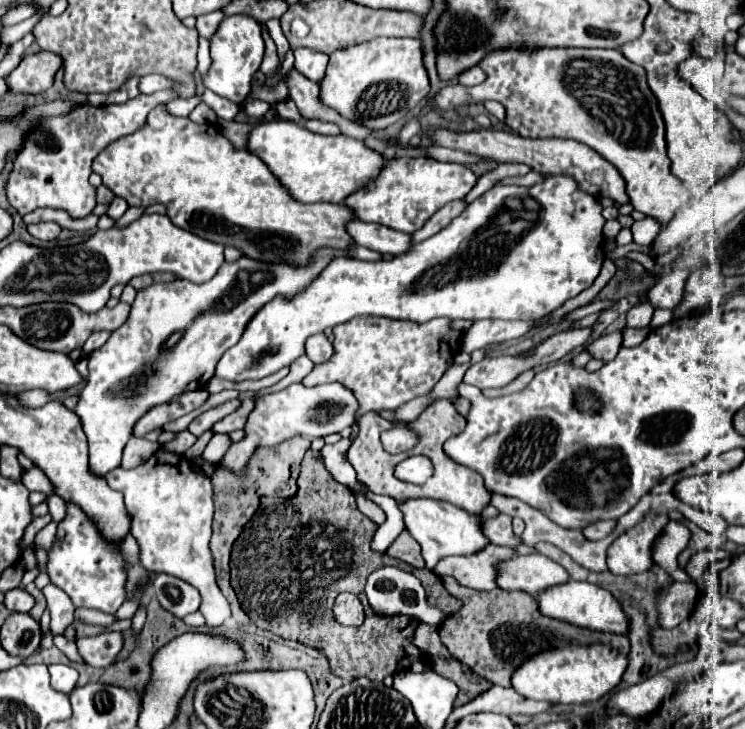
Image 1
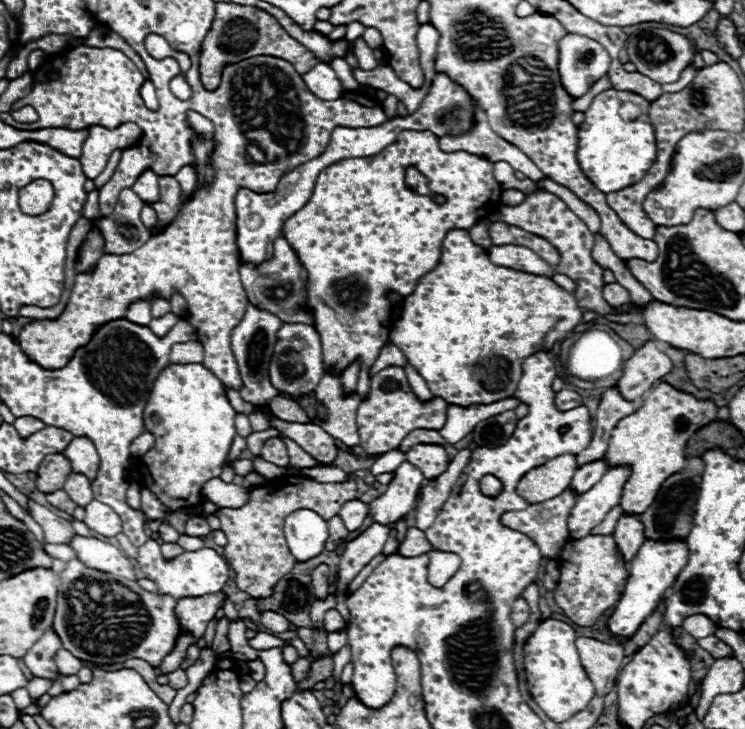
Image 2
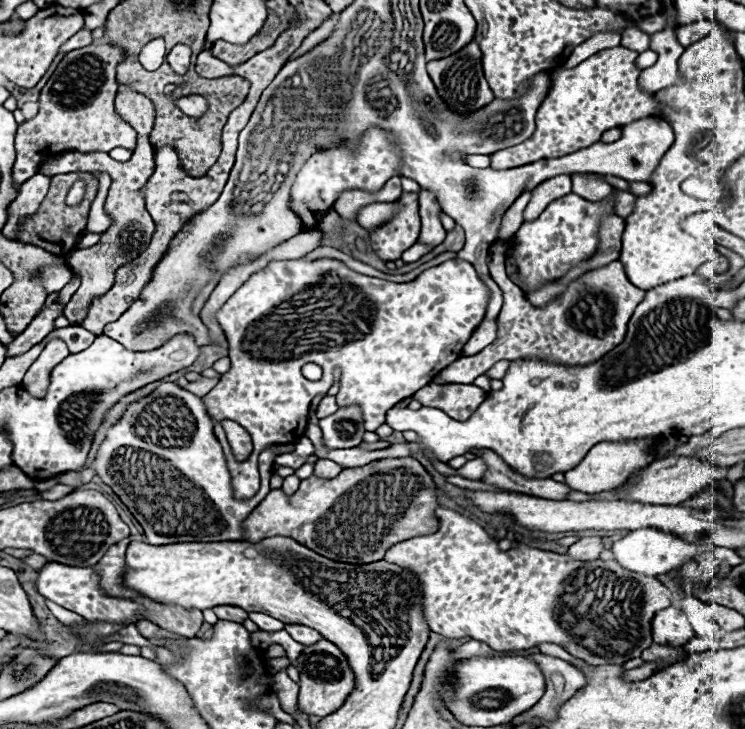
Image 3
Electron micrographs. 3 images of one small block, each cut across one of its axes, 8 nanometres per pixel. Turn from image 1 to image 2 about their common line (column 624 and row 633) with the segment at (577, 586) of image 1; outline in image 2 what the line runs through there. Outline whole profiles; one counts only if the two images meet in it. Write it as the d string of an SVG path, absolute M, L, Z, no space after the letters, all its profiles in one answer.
M646 540L640 552L628 564L628 580L622 598L616 604L614 614L608 618L608 628L614 636L630 638L638 632L638 626L650 616L664 600L666 590L674 584L676 576L688 562L688 544L684 540Z

